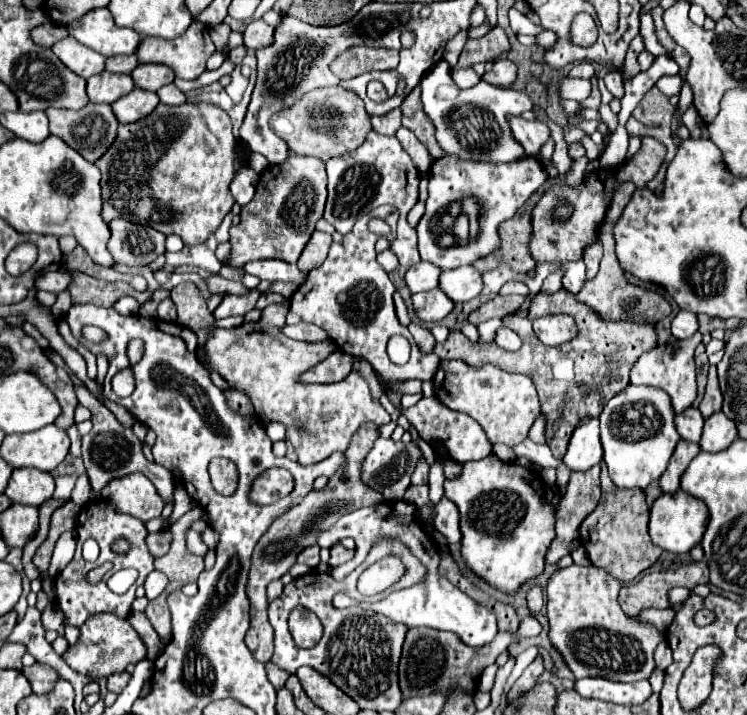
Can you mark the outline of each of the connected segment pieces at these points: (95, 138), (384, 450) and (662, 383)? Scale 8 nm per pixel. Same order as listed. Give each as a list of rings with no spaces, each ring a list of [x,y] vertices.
[[[87,104],[83,110],[73,112],[73,110],[57,110],[57,108],[47,108],[49,116],[49,130],[53,136],[59,136],[63,142],[67,142],[73,150],[77,150],[85,160],[97,162],[105,150],[113,144],[117,136],[117,118],[111,110],[109,104]]]
[[[379,438],[363,462],[363,482],[373,490],[381,490],[389,502],[403,500],[421,456],[421,448],[415,444]]]
[[[695,334],[693,338],[687,340],[675,340],[671,344],[663,344],[663,346],[655,346],[653,350],[645,352],[639,356],[639,360],[635,362],[633,370],[631,370],[631,384],[649,384],[649,386],[657,386],[663,388],[673,404],[673,410],[679,414],[681,410],[689,408],[693,404],[693,400],[697,398],[697,368],[695,368],[695,348],[701,342],[702,334]]]

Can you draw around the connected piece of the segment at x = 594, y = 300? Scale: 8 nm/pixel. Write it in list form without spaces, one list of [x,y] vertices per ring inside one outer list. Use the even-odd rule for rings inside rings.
[[[623,182],[621,186],[617,186],[615,194],[613,194],[613,202],[607,210],[607,224],[599,230],[599,238],[603,242],[603,248],[605,248],[605,254],[603,254],[603,260],[601,260],[601,268],[599,268],[599,274],[593,278],[593,280],[587,280],[583,290],[577,294],[577,300],[587,304],[589,308],[593,308],[597,314],[601,314],[601,318],[605,320],[633,320],[633,322],[647,322],[647,324],[657,324],[663,316],[667,316],[671,312],[671,306],[669,302],[659,296],[657,292],[649,292],[649,290],[643,290],[639,286],[633,286],[625,280],[625,274],[623,270],[619,268],[619,262],[617,262],[617,256],[615,256],[615,242],[613,242],[613,224],[617,220],[617,216],[623,212],[623,208],[627,206],[627,202],[631,200],[631,194],[635,192],[635,186],[633,182]]]

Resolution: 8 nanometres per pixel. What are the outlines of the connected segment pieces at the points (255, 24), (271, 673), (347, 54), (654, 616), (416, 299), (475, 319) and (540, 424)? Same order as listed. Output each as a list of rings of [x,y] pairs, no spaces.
[[[253,20],[245,28],[245,46],[251,50],[261,50],[273,42],[273,26],[265,24],[265,20]]]
[[[267,662],[267,664],[265,664],[265,670],[267,670],[267,678],[269,678],[269,682],[271,682],[277,690],[285,686],[285,680],[289,678],[289,672],[277,668],[273,662]]]
[[[351,46],[335,58],[331,68],[339,78],[353,78],[371,70],[395,70],[397,62],[399,54],[395,50]]]
[[[649,608],[649,610],[643,610],[643,612],[639,614],[639,618],[641,618],[643,622],[655,624],[659,630],[665,630],[665,628],[673,622],[673,616],[675,616],[673,608],[667,608],[667,610],[655,610],[655,608]]]
[[[439,288],[413,294],[413,306],[417,316],[425,322],[441,322],[455,308],[453,300],[447,298]]]
[[[495,296],[489,302],[481,304],[481,308],[477,308],[475,312],[471,312],[467,320],[469,320],[469,324],[479,326],[481,322],[485,322],[489,318],[513,314],[523,302],[525,302],[525,296]]]
[[[539,414],[539,418],[533,422],[533,426],[529,430],[529,438],[537,444],[545,444],[545,422],[547,422],[545,416]]]

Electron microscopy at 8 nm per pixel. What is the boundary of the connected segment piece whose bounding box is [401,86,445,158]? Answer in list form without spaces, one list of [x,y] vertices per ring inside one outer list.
[[[415,86],[413,92],[403,100],[401,112],[403,112],[403,126],[409,128],[411,132],[415,132],[415,136],[429,148],[431,156],[443,158],[445,152],[441,150],[441,146],[433,134],[433,124],[429,122],[429,116],[423,112],[423,106],[421,106],[421,88],[419,86]]]

